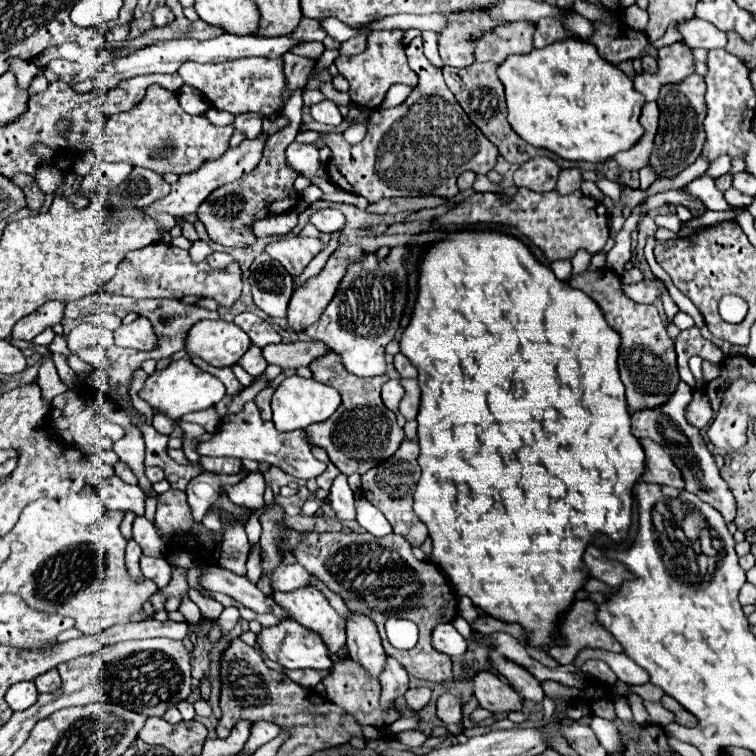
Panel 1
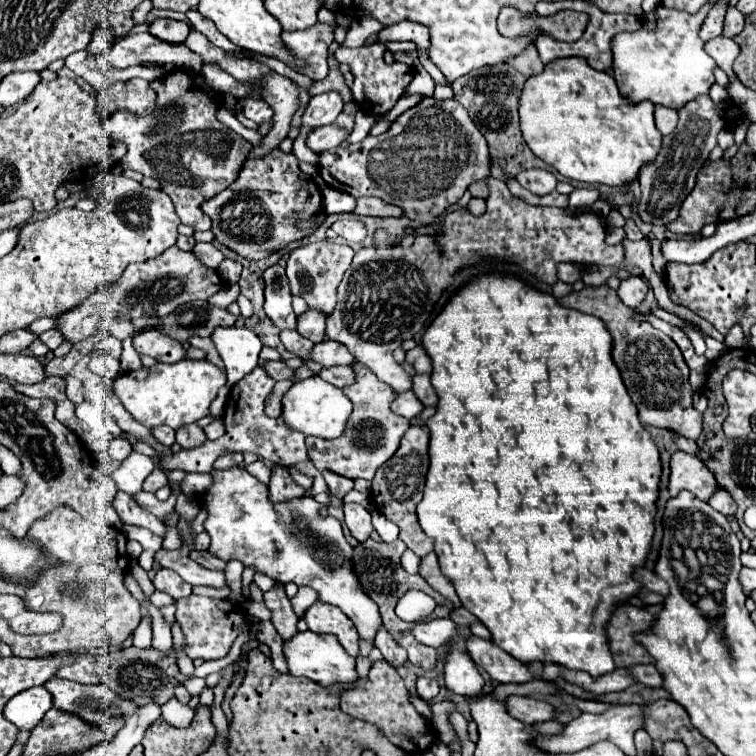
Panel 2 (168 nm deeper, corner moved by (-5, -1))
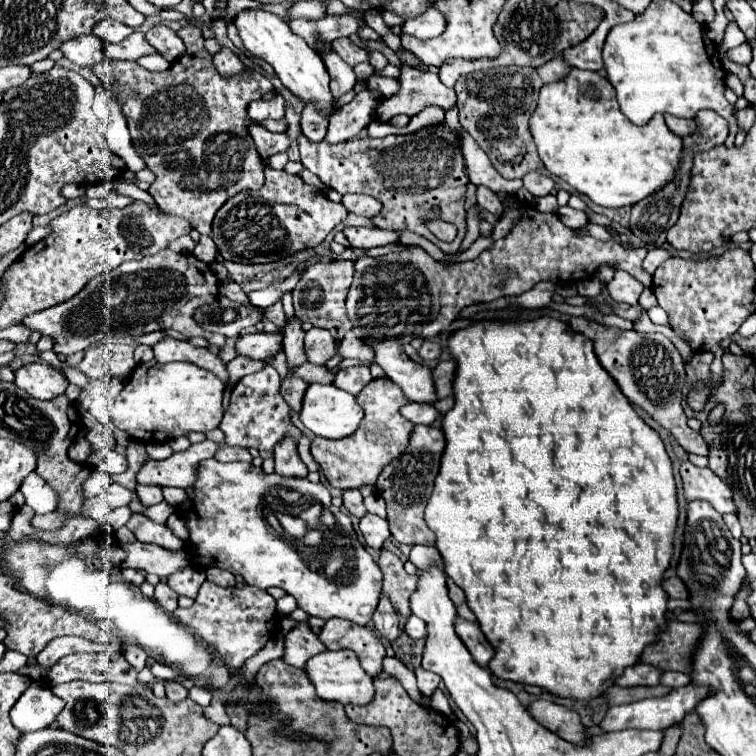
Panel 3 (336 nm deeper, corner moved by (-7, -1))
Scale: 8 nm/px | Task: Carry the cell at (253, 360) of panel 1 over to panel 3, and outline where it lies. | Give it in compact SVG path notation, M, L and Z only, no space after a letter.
M304 363L304 365L296 367L296 369L290 369L288 371L288 377L300 377L300 379L310 381L310 383L332 383L334 373L328 371L326 367Z

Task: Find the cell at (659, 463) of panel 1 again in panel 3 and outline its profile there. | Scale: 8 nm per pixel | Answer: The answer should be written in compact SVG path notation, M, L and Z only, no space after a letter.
M684 461L680 465L680 477L682 477L686 501L694 501L694 499L708 501L718 513L736 511L736 507L732 503L732 491L708 467L700 469L700 467L692 465L690 461Z

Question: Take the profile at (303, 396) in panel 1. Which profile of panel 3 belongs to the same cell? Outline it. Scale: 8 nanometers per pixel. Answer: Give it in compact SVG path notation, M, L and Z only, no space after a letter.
M312 383L302 399L302 411L300 411L300 421L304 423L306 429L310 429L314 435L324 437L324 439L344 439L352 435L360 421L364 417L362 407L356 403L354 395L334 387L334 385L322 385L322 383Z

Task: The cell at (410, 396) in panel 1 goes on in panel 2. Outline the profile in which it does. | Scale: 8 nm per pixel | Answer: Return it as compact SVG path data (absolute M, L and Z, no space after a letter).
M430 373L414 375L414 389L412 389L412 391L416 393L416 397L418 397L426 407L438 403L438 395L436 395L432 383L430 383Z

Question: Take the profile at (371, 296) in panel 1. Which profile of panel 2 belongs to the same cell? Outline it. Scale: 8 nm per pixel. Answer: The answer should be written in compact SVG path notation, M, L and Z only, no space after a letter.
M488 179L488 187L490 187L488 211L482 217L470 215L468 209L456 209L456 211L446 213L444 233L438 237L438 247L442 251L438 251L432 237L420 235L420 237L416 237L414 245L410 245L408 249L404 249L404 247L360 249L360 251L356 251L350 269L344 273L344 279L338 287L338 305L326 321L326 335L328 335L328 339L348 345L350 353L358 359L358 363L372 369L376 373L376 377L380 381L388 383L396 393L410 391L412 377L404 371L404 367L400 363L394 361L394 357L392 357L394 349L400 347L406 339L412 339L416 333L420 333L430 323L434 307L440 301L440 297L452 287L454 275L462 269L476 267L478 261L482 261L482 259L498 259L502 263L518 265L522 273L528 273L546 285L554 285L558 281L558 275L556 275L558 263L608 265L608 267L626 269L632 275L642 275L642 269L624 261L622 245L606 245L604 243L606 229L594 215L580 213L580 215L568 217L568 215L564 215L564 209L560 209L560 207L528 205L522 199L514 197L508 191L506 183L502 183L498 179Z

